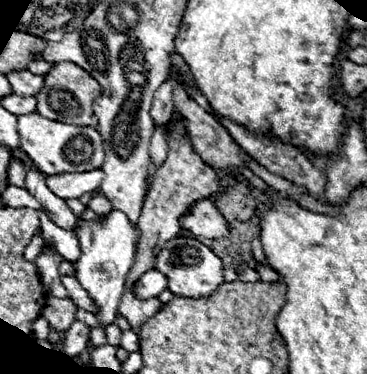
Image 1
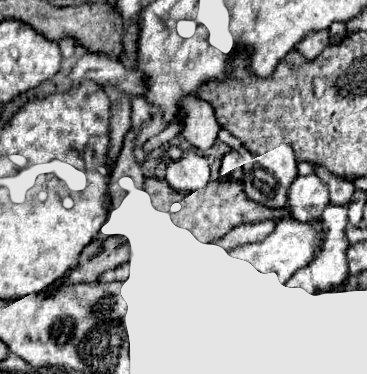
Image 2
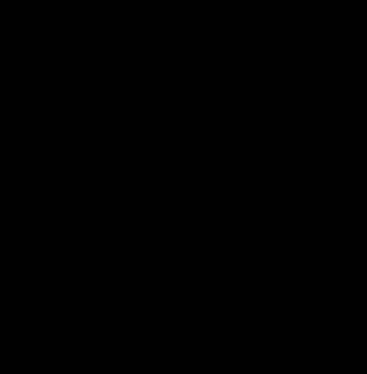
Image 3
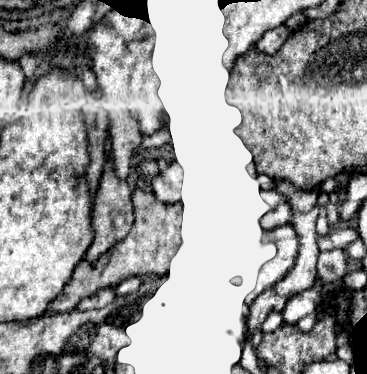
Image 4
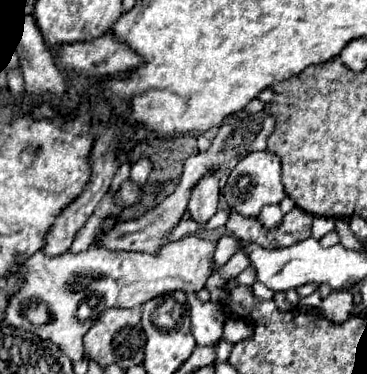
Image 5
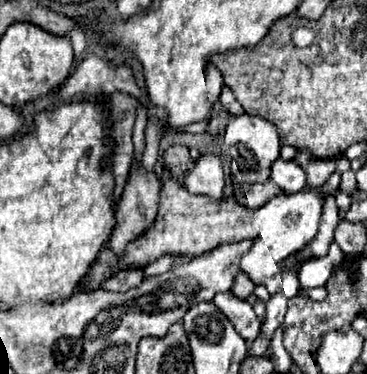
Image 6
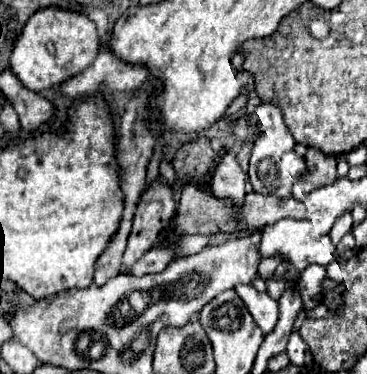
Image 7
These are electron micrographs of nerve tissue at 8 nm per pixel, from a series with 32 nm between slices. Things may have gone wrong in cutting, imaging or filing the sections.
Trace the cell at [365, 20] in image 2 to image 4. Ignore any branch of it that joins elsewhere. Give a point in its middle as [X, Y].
[328, 10]

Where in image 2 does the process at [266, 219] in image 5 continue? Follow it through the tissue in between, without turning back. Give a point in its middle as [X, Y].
[309, 197]

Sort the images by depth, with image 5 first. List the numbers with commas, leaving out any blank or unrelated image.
5, 7, 1, 6, 4, 2

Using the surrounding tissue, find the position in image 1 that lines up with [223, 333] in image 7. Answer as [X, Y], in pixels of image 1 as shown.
[66, 139]

